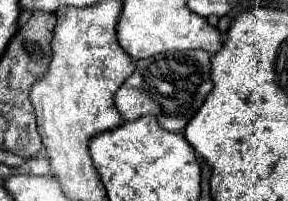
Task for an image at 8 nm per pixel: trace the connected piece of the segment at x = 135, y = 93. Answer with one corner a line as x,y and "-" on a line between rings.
203,49
161,53
151,59
139,59
131,77
123,81
115,93
115,107
125,121
155,115
159,125
167,131
183,131
191,117
199,111
207,95
211,93
211,55

